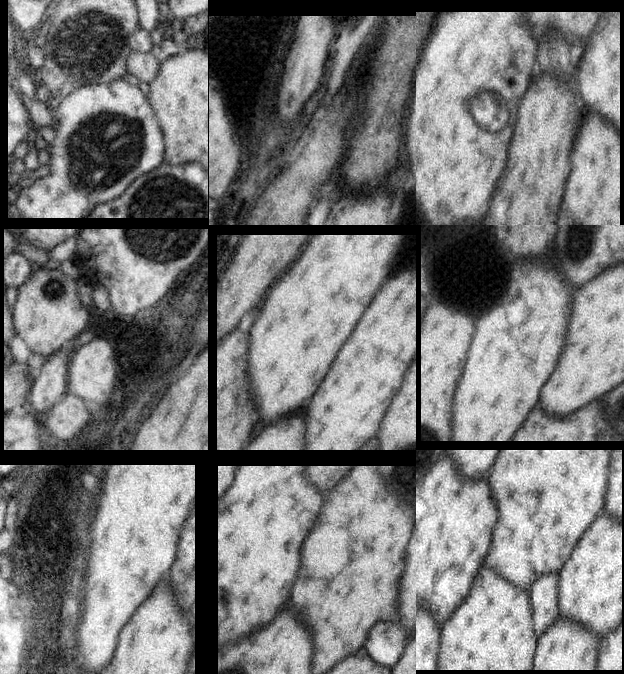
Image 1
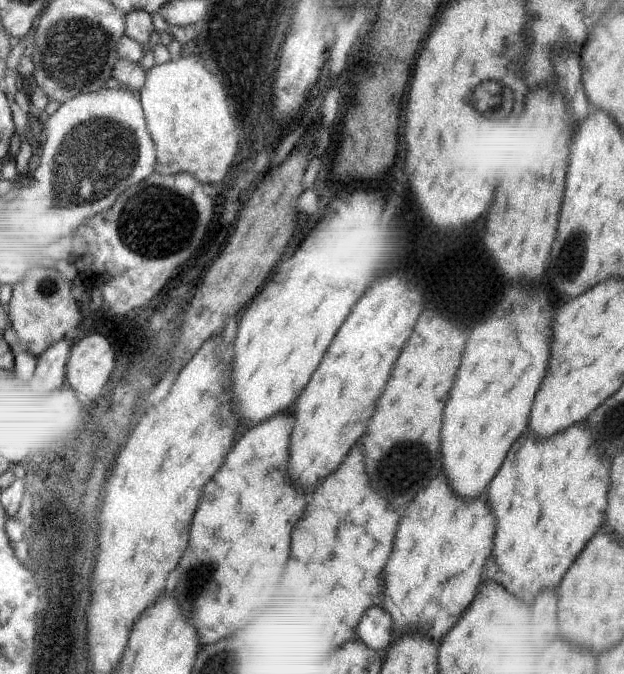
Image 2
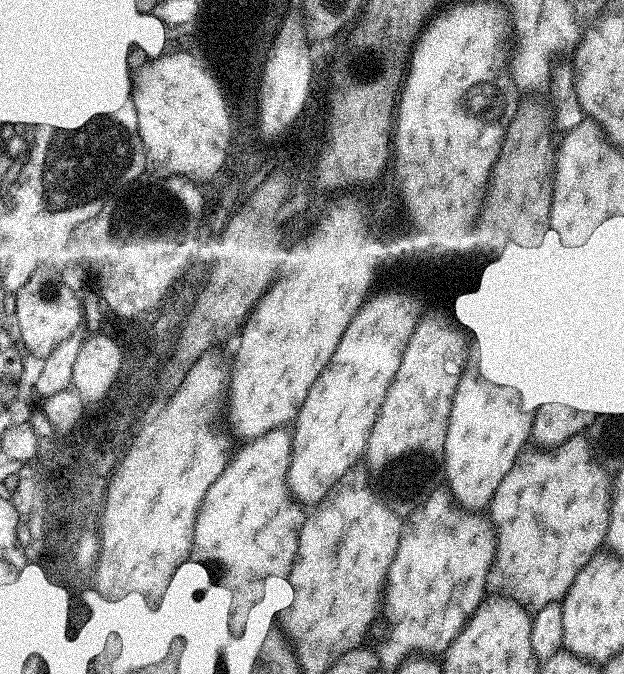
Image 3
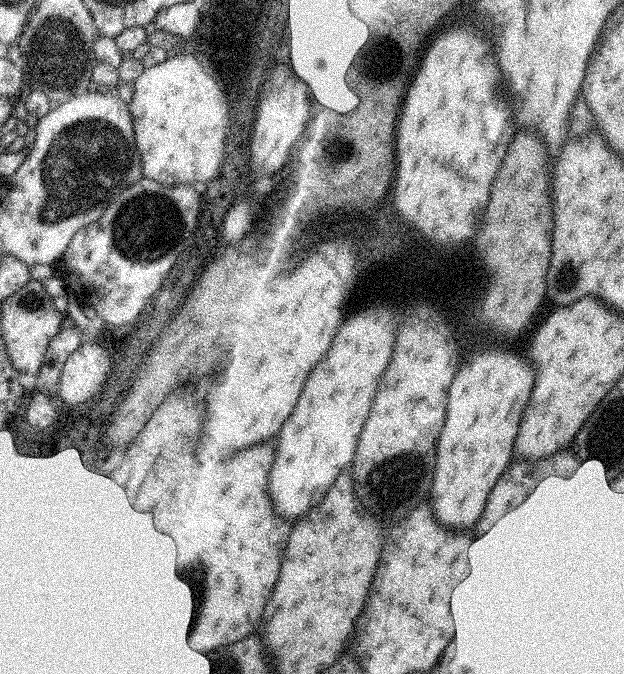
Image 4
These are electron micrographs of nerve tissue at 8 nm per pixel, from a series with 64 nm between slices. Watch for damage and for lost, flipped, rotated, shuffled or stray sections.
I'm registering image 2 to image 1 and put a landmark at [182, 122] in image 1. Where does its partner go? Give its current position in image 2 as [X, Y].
[175, 130]

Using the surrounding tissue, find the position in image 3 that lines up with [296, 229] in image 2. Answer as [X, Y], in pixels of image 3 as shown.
[289, 230]

